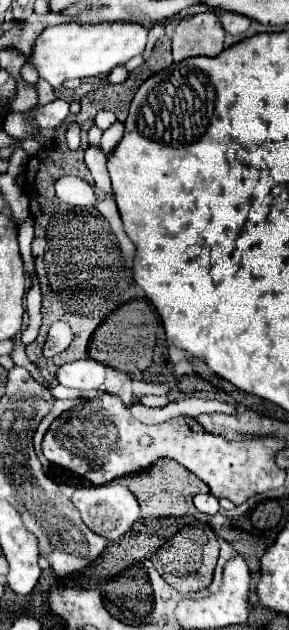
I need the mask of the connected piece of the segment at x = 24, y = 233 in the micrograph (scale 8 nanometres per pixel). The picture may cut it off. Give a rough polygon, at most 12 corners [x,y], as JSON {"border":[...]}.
{"border":[[33,219],[19,227],[17,239],[27,273],[35,273],[31,257]]}

